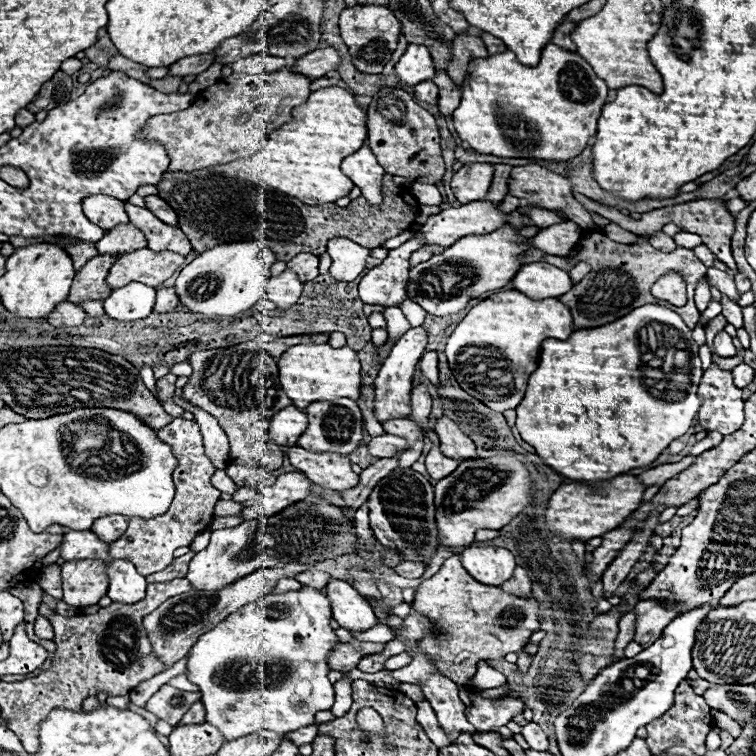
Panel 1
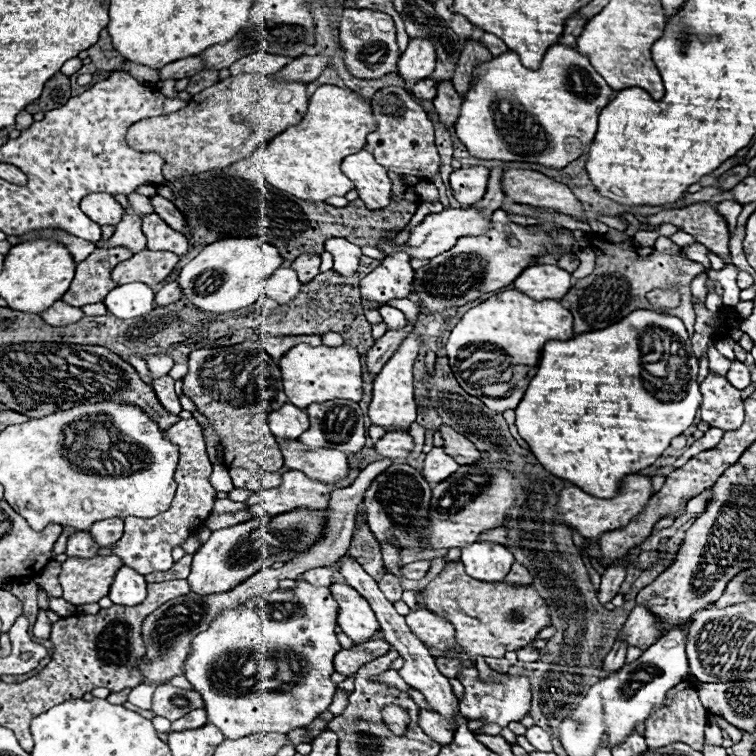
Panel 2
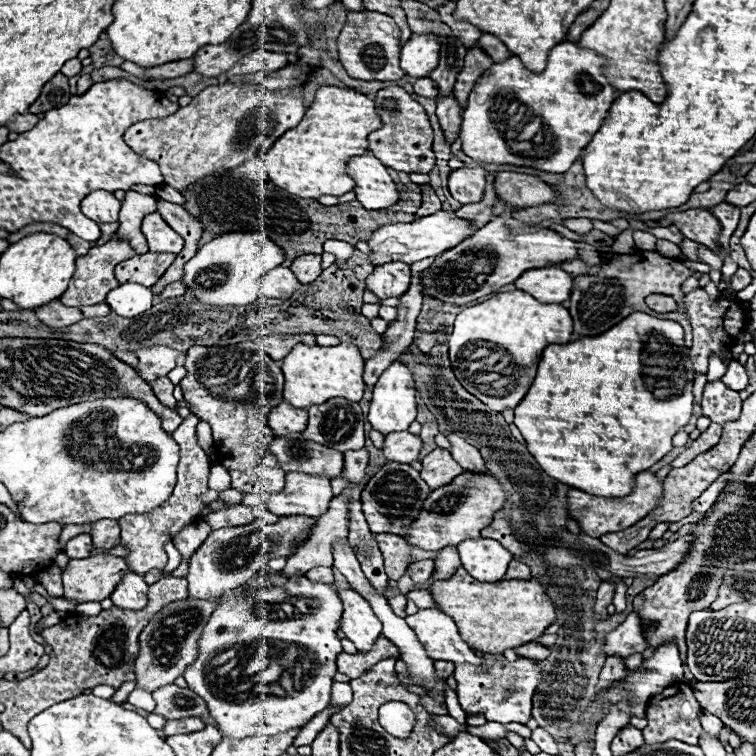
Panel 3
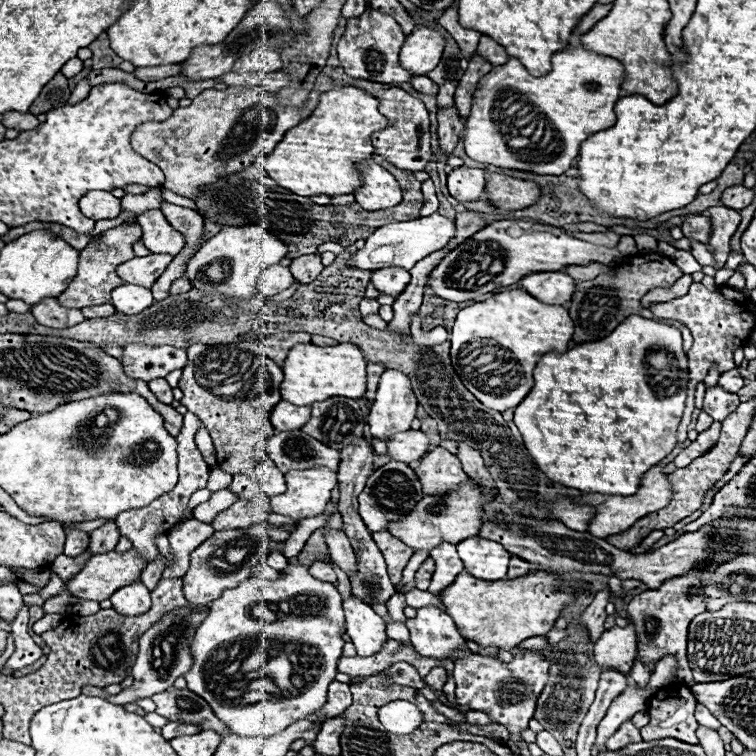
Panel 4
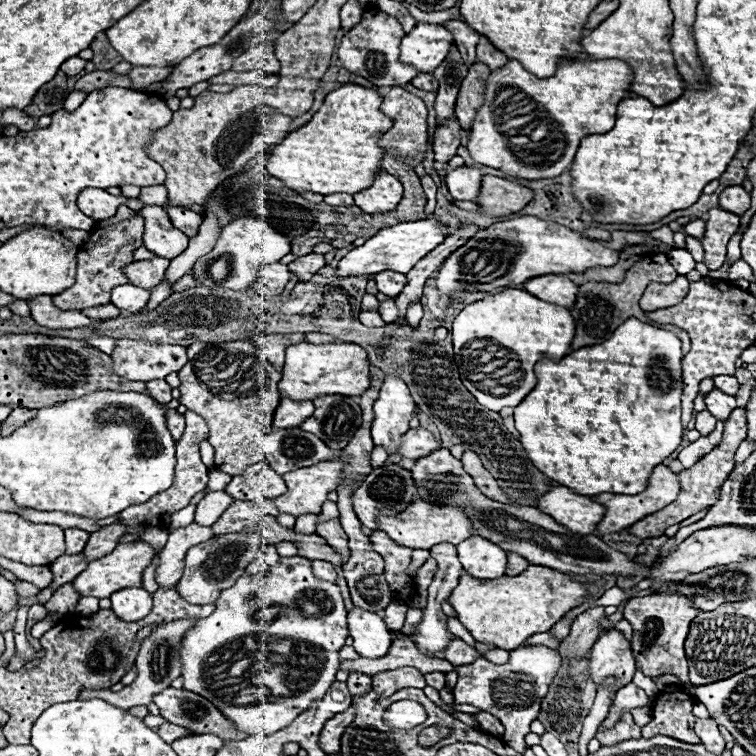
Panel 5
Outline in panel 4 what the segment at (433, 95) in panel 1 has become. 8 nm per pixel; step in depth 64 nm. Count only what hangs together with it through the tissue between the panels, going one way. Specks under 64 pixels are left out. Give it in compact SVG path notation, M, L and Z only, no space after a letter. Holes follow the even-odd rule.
M414 76L412 86L416 92L422 92L422 94L438 94L438 84L434 84L428 76Z

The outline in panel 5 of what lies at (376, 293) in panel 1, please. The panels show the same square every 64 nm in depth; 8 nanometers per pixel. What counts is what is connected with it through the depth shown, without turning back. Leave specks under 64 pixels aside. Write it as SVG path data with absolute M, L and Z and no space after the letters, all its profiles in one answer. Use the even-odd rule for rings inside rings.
M378 272L378 276L372 276L378 284L378 290L390 298L396 298L404 284L406 284L406 274L400 272Z

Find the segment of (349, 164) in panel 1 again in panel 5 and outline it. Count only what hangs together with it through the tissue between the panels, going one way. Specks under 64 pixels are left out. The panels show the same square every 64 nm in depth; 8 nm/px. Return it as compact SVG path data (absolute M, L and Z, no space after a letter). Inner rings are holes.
M380 170L374 176L372 186L354 194L354 200L356 200L358 208L364 210L366 214L390 212L402 200L402 184L386 170Z

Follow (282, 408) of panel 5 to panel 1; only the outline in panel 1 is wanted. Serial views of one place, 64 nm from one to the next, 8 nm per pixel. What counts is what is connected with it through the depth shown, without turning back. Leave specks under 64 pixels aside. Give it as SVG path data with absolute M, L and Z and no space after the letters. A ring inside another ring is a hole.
M286 406L280 410L270 422L270 438L278 446L294 446L298 436L306 430L308 420L306 414L294 406Z

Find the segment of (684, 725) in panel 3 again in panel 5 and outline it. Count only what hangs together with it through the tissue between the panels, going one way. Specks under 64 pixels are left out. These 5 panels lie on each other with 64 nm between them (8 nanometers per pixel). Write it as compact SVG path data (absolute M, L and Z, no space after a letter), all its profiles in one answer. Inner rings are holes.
M684 690L658 694L652 708L652 720L642 728L642 738L670 736L680 742L700 744L698 736L694 734L692 706L694 700Z

